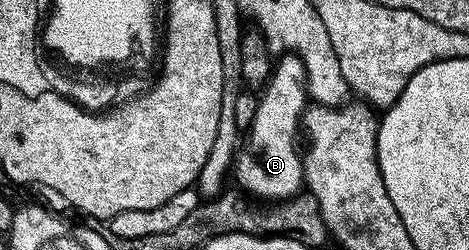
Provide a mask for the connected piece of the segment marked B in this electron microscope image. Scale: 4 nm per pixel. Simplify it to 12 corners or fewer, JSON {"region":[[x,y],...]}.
{"region":[[284,53],[231,174],[245,196],[304,187],[304,62]]}

